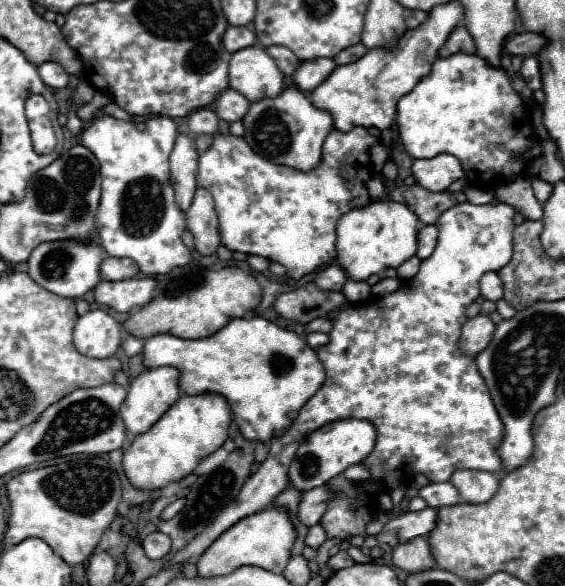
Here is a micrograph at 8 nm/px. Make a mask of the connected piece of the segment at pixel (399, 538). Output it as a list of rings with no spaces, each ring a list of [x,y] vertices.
[[[424,508],[420,512],[406,512],[396,518],[390,518],[384,524],[382,532],[376,534],[376,540],[394,548],[416,536],[426,536],[434,528],[434,524],[436,524],[434,508]]]

